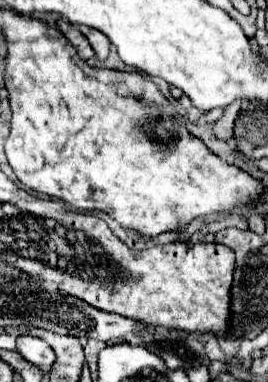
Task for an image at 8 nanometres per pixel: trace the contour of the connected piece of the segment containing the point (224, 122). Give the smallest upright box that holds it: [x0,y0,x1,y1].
[215,103,241,141]

